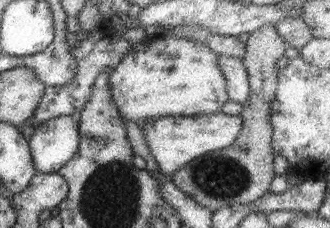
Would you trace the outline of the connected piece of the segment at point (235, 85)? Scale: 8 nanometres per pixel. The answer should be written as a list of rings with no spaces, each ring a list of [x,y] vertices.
[[[221,55],[217,57],[217,62],[226,78],[227,94],[230,99],[243,105],[249,96],[250,89],[247,69],[243,61],[237,57]]]

